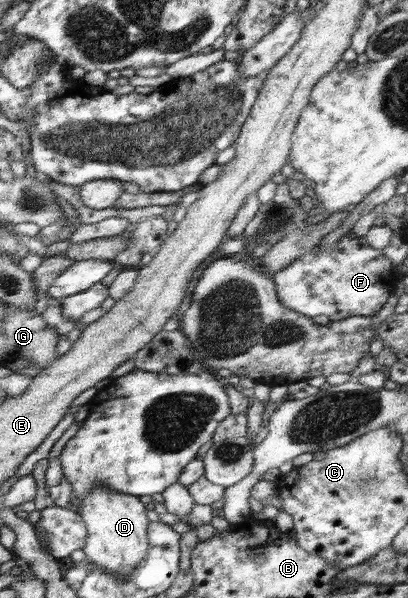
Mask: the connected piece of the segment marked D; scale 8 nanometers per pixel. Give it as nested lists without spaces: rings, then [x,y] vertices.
[[[96,485],[82,499],[81,504],[79,515],[84,519],[87,528],[86,546],[82,548],[86,558],[102,567],[104,571],[128,580],[130,573],[146,558],[152,546],[144,504],[136,496],[112,491],[102,485]]]

